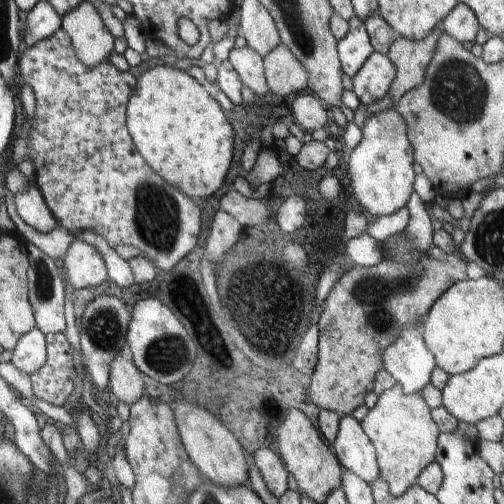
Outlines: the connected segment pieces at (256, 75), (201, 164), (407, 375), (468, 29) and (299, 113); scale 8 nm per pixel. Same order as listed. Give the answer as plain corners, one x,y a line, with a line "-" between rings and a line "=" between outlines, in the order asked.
233,48
229,52
229,60
227,60
233,70
237,72
239,80
243,86
247,86
255,96
261,96
261,94
267,94
269,92
269,86
267,86
267,80
265,80
265,68
263,68
263,58
251,50
251,48
=
153,66
137,76
137,84
127,100
125,124
137,152
147,162
147,166
171,186
179,188
179,192
183,192
191,200
193,196
199,200
215,194
221,188
231,162
233,132
225,116
221,114
219,104
213,100
211,90
197,84
189,74
173,66
=
421,324
403,330
395,344
383,350
381,358
383,370
391,374
395,384
401,384
405,396
419,394
425,386
429,386
431,372
437,368
433,354
423,342
=
461,2
441,22
441,30
461,44
475,40
477,26
479,26
479,22
477,22
475,14
471,12
471,8
=
297,94
291,104
291,112
293,112
293,118
297,120
297,126
301,128
301,132
313,132
317,128
327,126
329,112
323,110
317,96

